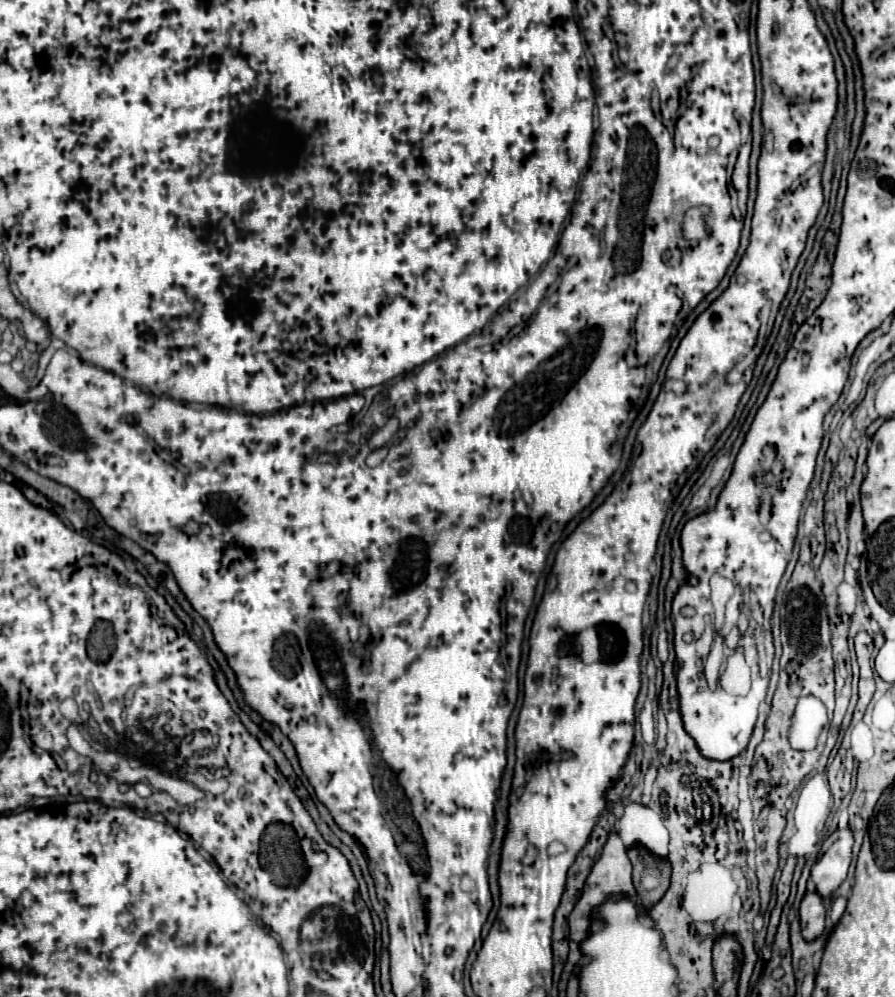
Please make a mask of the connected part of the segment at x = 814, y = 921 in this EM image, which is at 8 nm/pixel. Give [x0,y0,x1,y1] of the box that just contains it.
[799,890,825,942]

